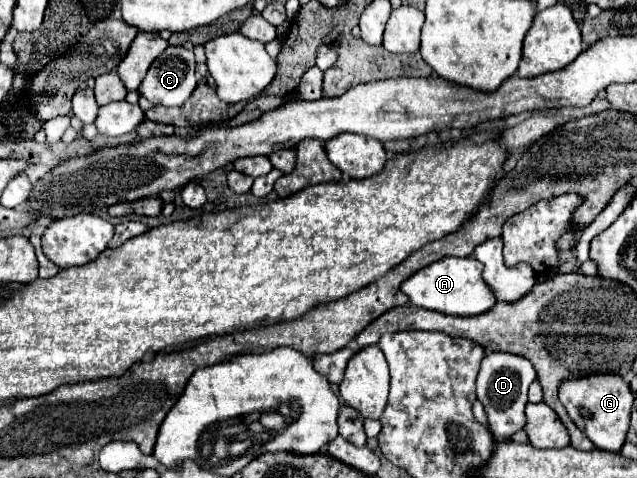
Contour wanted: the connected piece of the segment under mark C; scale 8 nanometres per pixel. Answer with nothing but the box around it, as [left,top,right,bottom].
[138,47,196,107]

